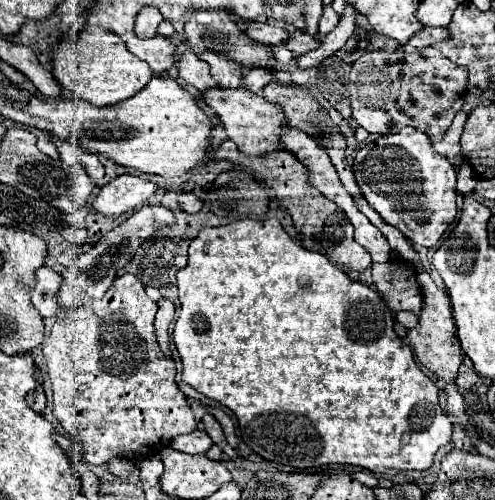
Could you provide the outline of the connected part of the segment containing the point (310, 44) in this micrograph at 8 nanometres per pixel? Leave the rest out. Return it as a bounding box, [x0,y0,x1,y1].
[288,31,320,55]

